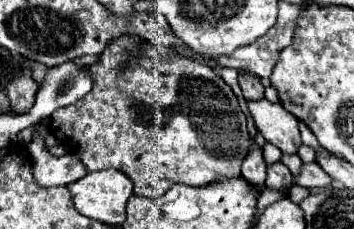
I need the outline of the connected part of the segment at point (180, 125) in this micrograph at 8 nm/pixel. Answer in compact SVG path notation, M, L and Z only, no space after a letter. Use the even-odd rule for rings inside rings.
M126 36L110 42L100 54L98 64L90 66L90 74L94 78L94 90L88 98L58 108L48 126L68 152L82 158L90 172L116 168L134 182L136 196L148 198L162 198L174 184L208 186L220 178L240 176L240 166L250 152L246 114L232 88L210 66L170 54L164 46L150 46L150 42Z

